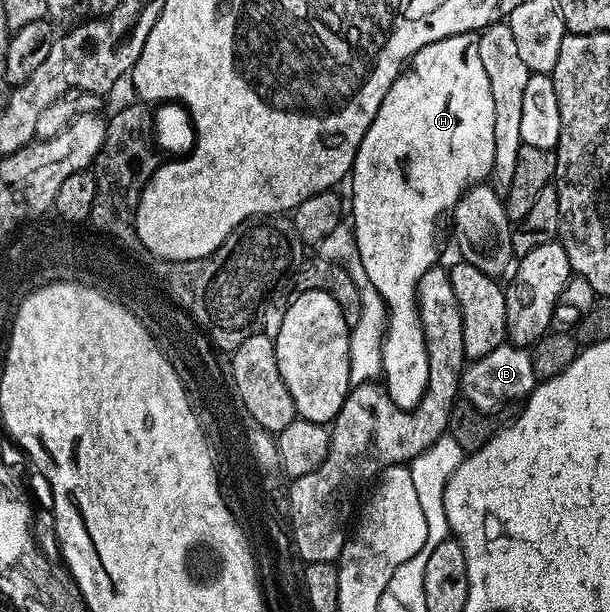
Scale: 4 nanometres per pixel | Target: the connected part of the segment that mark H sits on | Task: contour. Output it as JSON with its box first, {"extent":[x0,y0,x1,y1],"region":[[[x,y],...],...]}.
{"extent":[350,34,494,411],"region":[[[475,34],[451,35],[445,39],[439,39],[428,43],[418,54],[413,55],[410,62],[397,74],[394,85],[382,97],[382,105],[370,125],[366,129],[364,139],[356,150],[356,162],[352,164],[350,180],[352,179],[352,191],[356,194],[356,204],[352,207],[350,222],[356,232],[356,244],[358,253],[362,257],[362,267],[366,269],[366,275],[370,277],[370,283],[378,289],[388,308],[388,329],[384,333],[384,348],[382,349],[382,381],[388,395],[396,405],[404,411],[412,411],[422,401],[426,393],[426,385],[430,377],[430,365],[428,364],[428,350],[424,340],[424,330],[420,320],[420,311],[416,307],[416,286],[426,273],[426,269],[437,266],[436,259],[436,226],[440,218],[453,212],[457,201],[464,192],[475,186],[483,184],[491,176],[494,165],[494,96],[490,93],[490,80],[486,77],[486,68],[482,66],[482,56],[478,53],[478,38]]]}

